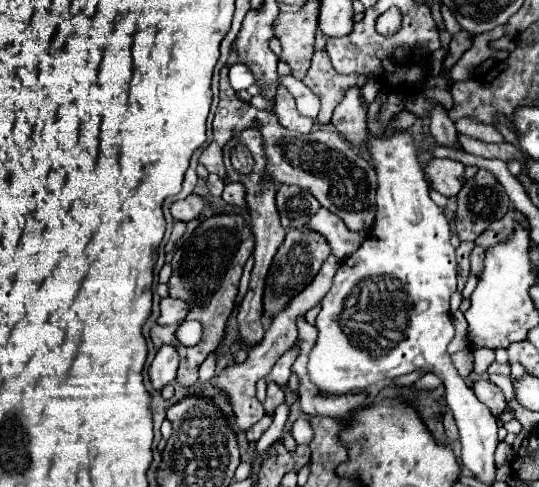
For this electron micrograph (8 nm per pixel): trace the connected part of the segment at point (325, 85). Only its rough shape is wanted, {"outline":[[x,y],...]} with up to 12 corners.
{"outline":[[314,52],[304,84],[320,98],[320,124],[330,124],[348,86],[332,68],[326,52]]}

